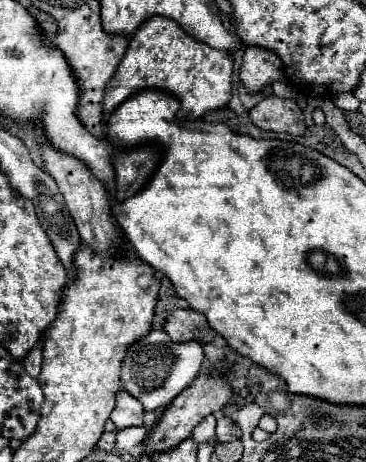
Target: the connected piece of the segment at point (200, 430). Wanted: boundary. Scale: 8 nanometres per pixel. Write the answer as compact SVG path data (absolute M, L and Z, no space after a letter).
M210 414L194 428L192 438L196 440L196 442L206 442L206 440L214 440L214 442L216 442L214 428L216 428L216 418Z

